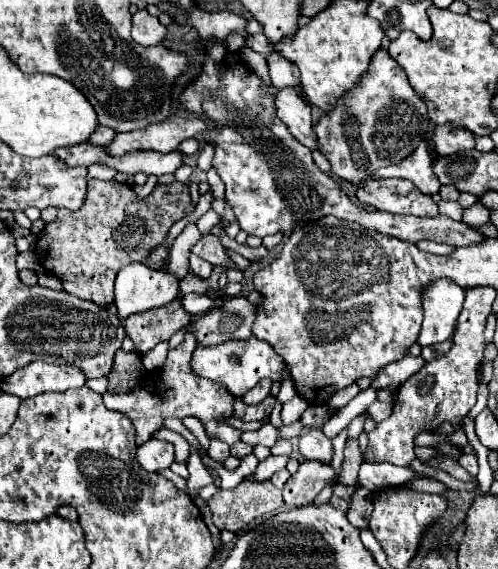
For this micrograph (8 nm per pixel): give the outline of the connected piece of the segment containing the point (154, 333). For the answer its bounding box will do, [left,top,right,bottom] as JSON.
[124,296,192,354]

